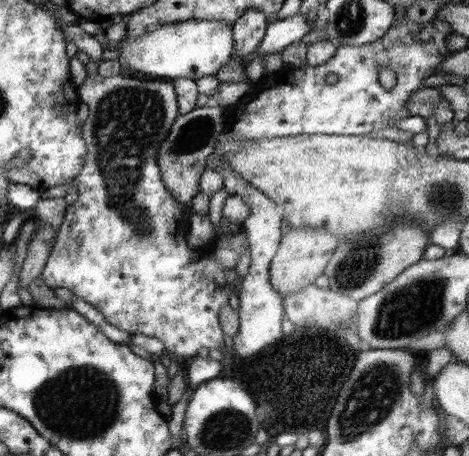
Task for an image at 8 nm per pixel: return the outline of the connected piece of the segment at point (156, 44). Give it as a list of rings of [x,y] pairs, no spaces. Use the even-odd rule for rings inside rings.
[[[188,20],[160,26],[143,36],[126,36],[118,43],[119,62],[162,80],[215,76],[234,56],[234,37],[230,26],[219,21]]]

